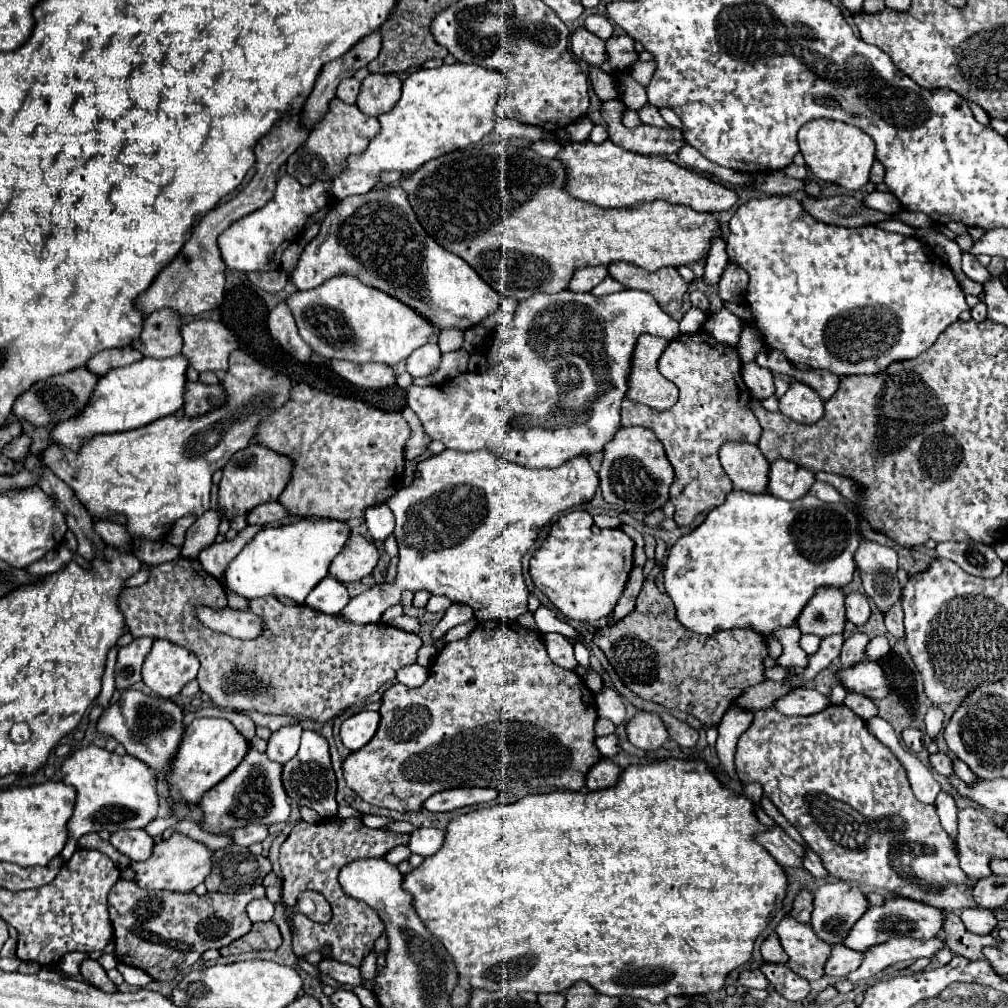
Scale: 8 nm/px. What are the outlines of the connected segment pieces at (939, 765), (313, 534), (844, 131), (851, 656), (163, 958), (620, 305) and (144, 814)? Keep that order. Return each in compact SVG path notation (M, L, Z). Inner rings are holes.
M944 752L932 754L932 756L930 756L930 762L932 762L932 768L934 768L934 770L936 770L938 774L946 776L946 778L950 778L950 776L954 774L954 766L952 766L952 758L950 758L948 754L944 754Z
M300 518L284 526L264 528L254 536L252 542L230 562L226 568L226 588L244 596L286 596L302 604L308 592L328 576L330 562L344 548L350 538L350 528L346 522L330 520L310 520Z
M810 120L800 128L798 144L806 166L816 178L848 190L860 190L868 182L874 164L874 142L860 128L836 120Z
M852 634L850 638L844 640L844 646L842 646L842 652L840 652L840 660L842 660L842 666L844 668L850 668L858 662L862 662L864 658L864 648L868 644L868 636L866 634Z
M118 880L108 894L108 912L116 936L116 958L122 964L148 972L156 982L170 982L180 970L198 962L206 950L220 950L250 932L252 920L246 916L246 904L265 896L263 885L242 894L208 892L198 896L196 892L146 892L134 882Z
M625 289L616 294L608 294L608 296L592 296L590 292L570 292L570 290L562 290L558 294L538 294L538 296L530 296L526 300L520 300L514 312L514 320L506 326L504 330L504 342L498 350L498 362L490 362L488 370L484 372L464 372L462 376L456 376L454 380L442 384L442 386L412 386L406 394L408 398L408 406L416 412L416 416L420 418L424 432L432 438L432 440L440 440L446 448L452 450L460 450L460 452L474 452L474 450L488 450L498 454L500 458L506 458L512 464L518 466L526 466L526 468L534 468L534 470L542 470L542 468L560 468L562 464L568 464L570 460L578 458L578 456L592 456L602 452L602 448L614 438L614 432L618 432L620 424L620 404L626 398L628 392L628 376L632 372L632 352L634 352L634 344L638 340L640 334L652 334L658 338L666 338L666 340L674 340L674 336L678 336L678 322L662 312L662 308L656 304L654 296L650 296L648 292L642 290Z
M88 746L70 756L62 766L62 782L72 784L78 792L74 816L68 824L70 840L62 850L62 858L70 860L74 854L76 842L82 834L98 832L98 830L124 830L124 828L146 828L156 816L160 808L160 796L156 790L158 778L152 768L134 756L118 756L98 746Z

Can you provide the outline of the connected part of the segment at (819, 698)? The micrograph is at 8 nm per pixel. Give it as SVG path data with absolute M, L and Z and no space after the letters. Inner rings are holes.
M806 688L792 690L774 702L774 710L784 716L808 716L808 714L816 714L828 706L830 706L828 696L824 696L816 690L806 690Z

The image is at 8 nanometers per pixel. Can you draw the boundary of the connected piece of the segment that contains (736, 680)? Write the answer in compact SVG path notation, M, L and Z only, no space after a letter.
M656 572L648 574L644 588L636 600L636 610L632 610L622 620L600 628L594 636L594 644L606 654L608 662L614 666L622 682L640 698L662 704L668 710L680 710L686 714L698 714L698 720L706 726L716 726L724 712L742 696L746 688L764 678L764 658L768 656L768 644L762 634L754 630L726 630L714 636L698 636L688 628L678 624L674 604L670 596L656 588Z

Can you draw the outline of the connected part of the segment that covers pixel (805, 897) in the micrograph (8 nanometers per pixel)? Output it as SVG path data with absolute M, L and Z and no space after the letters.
M802 890L798 894L798 898L794 900L794 908L792 908L790 914L794 914L794 918L800 920L800 924L808 924L810 922L810 914L812 914L812 894Z

